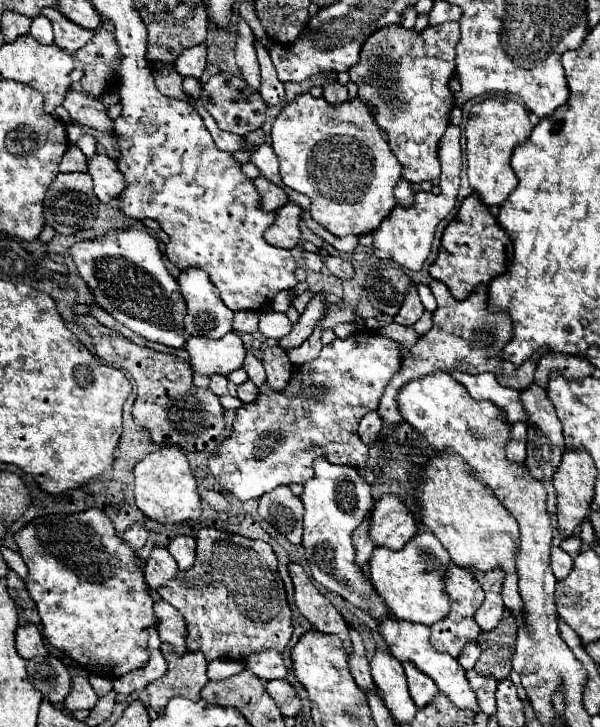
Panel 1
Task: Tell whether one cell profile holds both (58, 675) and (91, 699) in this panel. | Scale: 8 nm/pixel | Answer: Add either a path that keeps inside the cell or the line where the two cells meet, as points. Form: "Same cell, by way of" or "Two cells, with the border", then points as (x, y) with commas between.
Two cells, with the border (61, 707), (63, 701), (65, 701), (67, 695), (69, 694), (69, 691), (71, 690), (71, 679), (73, 673)

